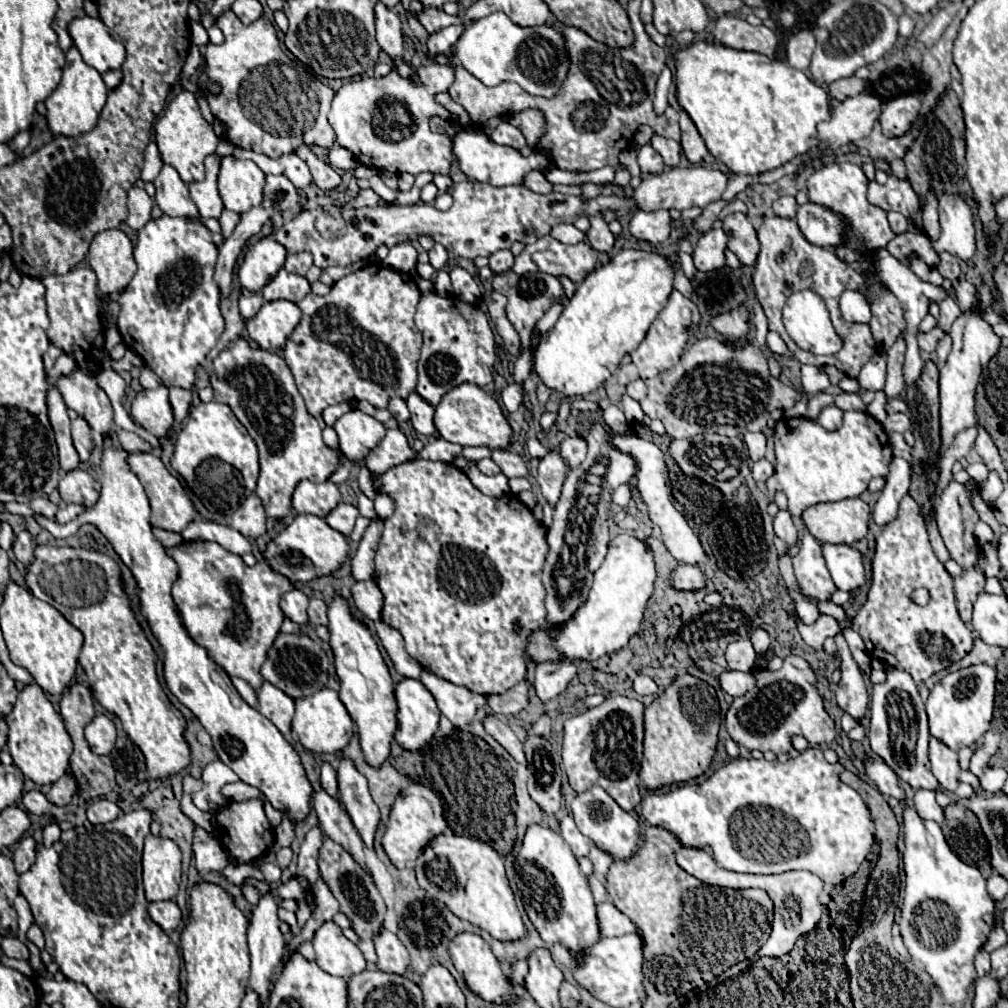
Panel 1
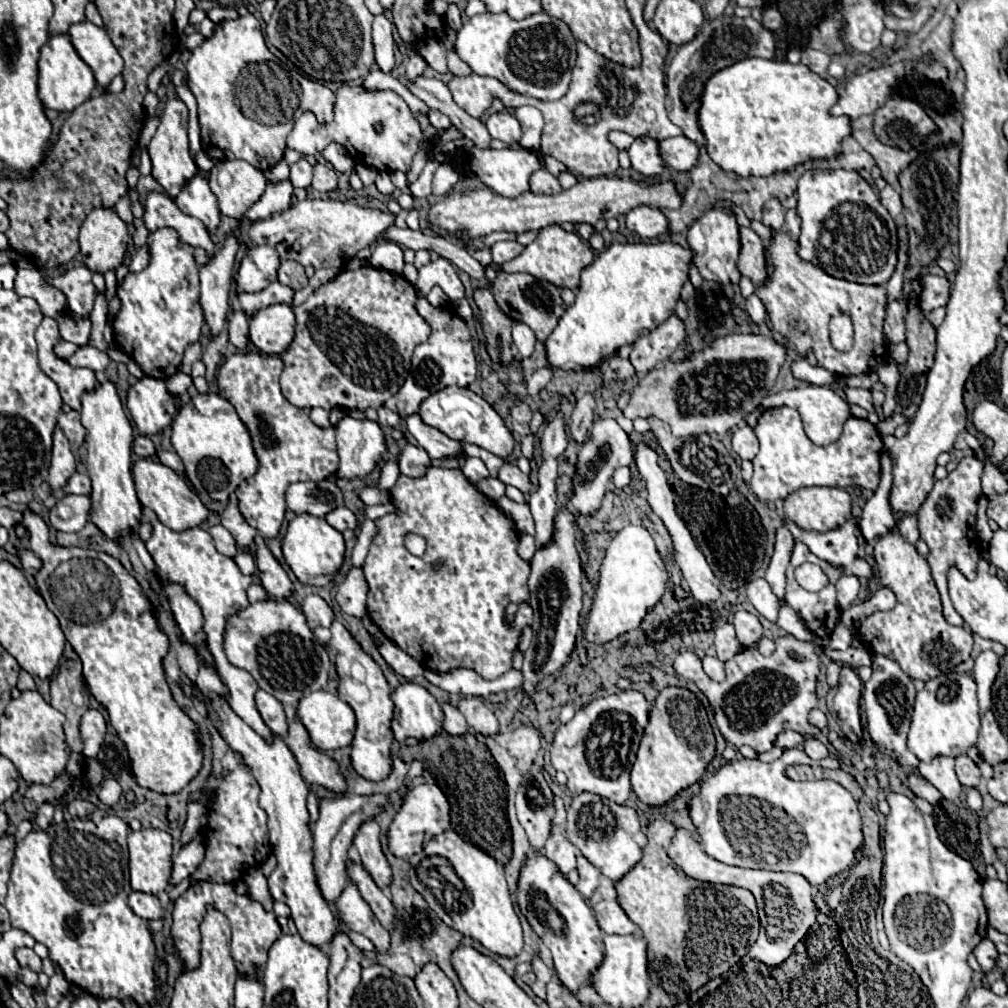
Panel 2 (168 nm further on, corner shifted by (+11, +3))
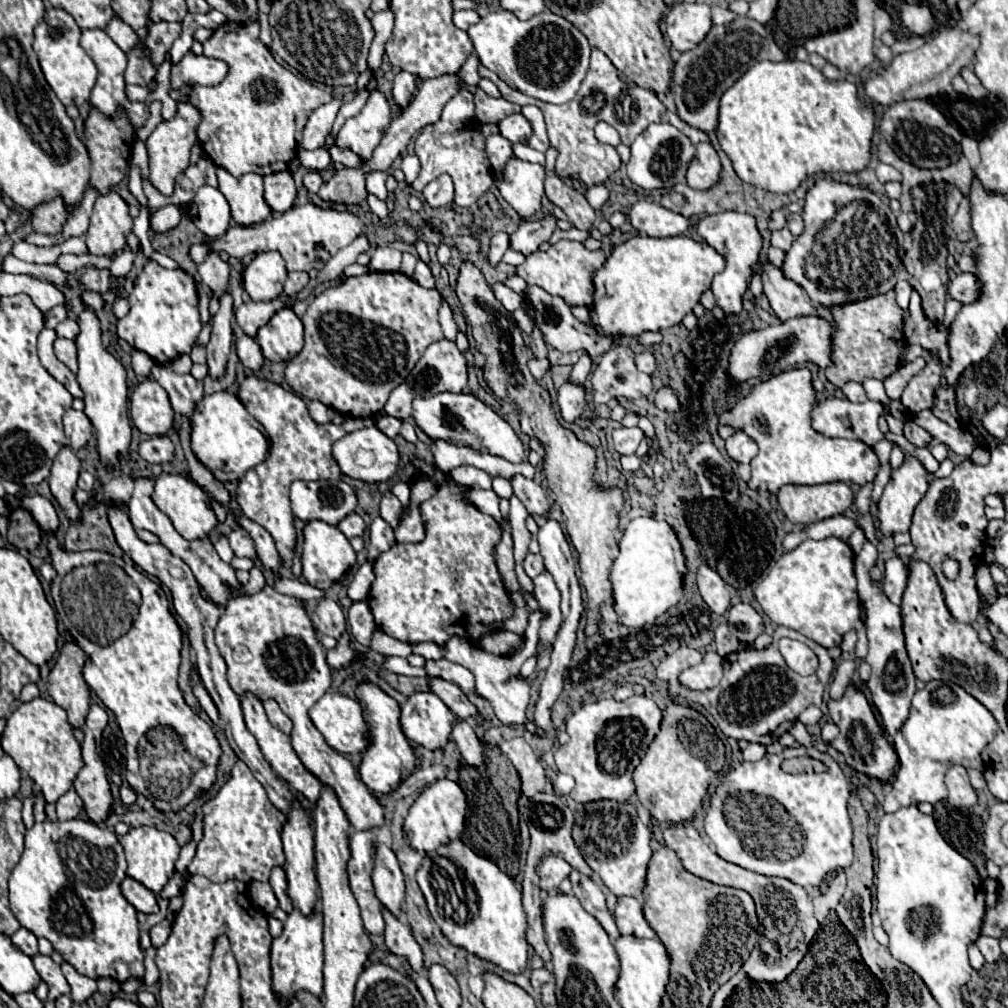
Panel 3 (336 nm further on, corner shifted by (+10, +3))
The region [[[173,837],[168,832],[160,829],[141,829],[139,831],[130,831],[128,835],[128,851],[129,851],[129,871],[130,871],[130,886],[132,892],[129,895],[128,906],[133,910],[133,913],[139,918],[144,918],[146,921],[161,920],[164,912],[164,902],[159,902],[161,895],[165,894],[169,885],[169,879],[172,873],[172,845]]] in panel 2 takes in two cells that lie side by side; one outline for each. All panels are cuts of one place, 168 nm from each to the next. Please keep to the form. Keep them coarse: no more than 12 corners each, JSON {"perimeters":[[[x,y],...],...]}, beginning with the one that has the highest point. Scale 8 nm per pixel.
{"perimeters":[[[160,829],[130,831],[130,886],[165,894],[173,837]],[[132,891],[128,906],[146,921],[161,920],[161,896]]]}

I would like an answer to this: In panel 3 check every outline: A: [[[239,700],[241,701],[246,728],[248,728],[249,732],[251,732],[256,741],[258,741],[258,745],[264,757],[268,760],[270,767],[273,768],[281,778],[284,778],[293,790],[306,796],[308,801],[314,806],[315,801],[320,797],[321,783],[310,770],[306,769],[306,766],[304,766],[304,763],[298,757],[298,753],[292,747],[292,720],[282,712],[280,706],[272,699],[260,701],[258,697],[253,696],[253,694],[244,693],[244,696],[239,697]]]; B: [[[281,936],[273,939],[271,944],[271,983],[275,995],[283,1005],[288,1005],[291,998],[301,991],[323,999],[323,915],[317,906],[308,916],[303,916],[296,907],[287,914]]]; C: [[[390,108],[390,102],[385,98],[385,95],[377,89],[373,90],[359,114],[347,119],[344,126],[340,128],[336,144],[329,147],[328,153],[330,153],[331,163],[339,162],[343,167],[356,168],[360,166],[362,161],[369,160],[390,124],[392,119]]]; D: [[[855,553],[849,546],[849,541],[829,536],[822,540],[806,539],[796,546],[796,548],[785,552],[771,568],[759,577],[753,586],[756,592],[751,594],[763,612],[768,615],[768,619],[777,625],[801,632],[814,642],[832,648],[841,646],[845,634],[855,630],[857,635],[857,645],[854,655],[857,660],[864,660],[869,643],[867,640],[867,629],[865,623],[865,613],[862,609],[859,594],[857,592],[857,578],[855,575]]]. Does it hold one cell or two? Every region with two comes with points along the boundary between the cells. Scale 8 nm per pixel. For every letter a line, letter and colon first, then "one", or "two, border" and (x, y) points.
A: two, border (263, 701), (262, 705), (267, 719), (281, 731), (290, 735)
B: one
C: two, border (335, 144), (351, 150), (363, 160)
D: one

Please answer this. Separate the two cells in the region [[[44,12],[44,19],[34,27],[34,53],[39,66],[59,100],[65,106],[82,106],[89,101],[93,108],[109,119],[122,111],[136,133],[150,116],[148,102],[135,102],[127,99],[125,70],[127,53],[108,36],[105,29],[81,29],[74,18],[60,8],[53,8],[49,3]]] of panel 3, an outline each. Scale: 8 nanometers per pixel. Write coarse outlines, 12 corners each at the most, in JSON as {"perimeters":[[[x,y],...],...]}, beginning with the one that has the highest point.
{"perimeters":[[[66,10],[34,27],[47,84],[66,107],[89,101],[98,74]],[[82,29],[98,71],[90,105],[109,119],[122,111],[136,133],[148,102],[127,99],[127,53],[105,29]]]}

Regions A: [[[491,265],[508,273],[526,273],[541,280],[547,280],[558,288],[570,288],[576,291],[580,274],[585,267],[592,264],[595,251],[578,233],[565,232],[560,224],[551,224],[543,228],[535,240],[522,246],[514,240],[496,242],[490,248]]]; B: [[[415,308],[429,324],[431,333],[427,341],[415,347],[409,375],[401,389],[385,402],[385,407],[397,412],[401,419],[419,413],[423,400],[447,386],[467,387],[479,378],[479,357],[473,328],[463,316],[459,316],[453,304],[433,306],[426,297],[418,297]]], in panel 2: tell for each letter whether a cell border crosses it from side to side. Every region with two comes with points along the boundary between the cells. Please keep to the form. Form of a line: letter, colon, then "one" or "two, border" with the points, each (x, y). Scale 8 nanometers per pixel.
A: two, border (524, 246), (519, 253), (508, 259), (500, 268)
B: one

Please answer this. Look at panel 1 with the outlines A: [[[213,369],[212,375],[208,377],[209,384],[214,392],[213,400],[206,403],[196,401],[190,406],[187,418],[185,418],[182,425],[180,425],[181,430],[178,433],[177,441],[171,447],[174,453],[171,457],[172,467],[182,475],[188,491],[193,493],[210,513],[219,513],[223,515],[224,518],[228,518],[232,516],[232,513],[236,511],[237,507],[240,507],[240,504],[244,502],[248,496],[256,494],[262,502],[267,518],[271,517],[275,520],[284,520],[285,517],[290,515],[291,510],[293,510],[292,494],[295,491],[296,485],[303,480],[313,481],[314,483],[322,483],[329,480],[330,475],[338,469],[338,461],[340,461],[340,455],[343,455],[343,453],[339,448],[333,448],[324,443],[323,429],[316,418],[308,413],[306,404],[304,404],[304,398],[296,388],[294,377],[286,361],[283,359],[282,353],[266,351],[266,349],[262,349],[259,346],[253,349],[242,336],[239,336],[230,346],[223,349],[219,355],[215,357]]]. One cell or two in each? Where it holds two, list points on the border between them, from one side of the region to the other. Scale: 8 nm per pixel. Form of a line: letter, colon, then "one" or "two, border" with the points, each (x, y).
A: two, border (213, 400), (223, 402), (229, 407), (256, 445), (259, 470), (254, 489), (255, 493)

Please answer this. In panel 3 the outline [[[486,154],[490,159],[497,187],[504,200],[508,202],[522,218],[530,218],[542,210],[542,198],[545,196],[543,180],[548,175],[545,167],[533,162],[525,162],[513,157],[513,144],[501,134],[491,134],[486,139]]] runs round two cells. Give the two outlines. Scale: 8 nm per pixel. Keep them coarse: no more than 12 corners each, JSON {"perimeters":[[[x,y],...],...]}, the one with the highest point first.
{"perimeters":[[[501,134],[486,139],[496,181],[502,181],[513,144]],[[513,157],[497,187],[526,219],[542,210],[540,164]]]}

